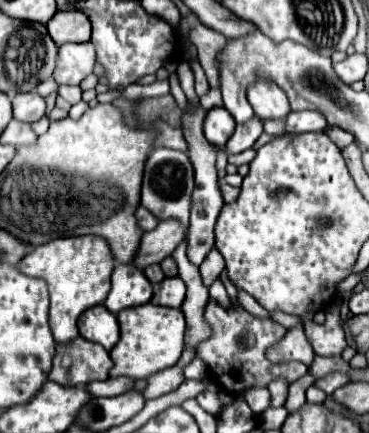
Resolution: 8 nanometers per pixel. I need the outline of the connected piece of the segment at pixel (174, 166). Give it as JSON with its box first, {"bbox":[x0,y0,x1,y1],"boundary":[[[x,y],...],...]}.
{"bbox":[140,149,194,231],"boundary":[[[152,149],[144,165],[144,179],[142,179],[142,199],[140,205],[146,207],[158,221],[178,219],[188,231],[188,219],[192,209],[192,191],[194,191],[194,169],[186,153],[174,149]]]}

